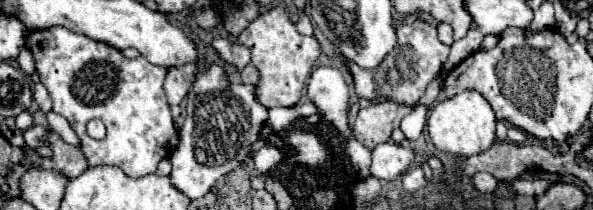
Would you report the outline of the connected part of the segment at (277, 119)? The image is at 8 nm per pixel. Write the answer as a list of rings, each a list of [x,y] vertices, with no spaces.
[[[312,102],[298,103],[298,105],[293,107],[286,107],[286,109],[274,107],[274,109],[270,109],[268,127],[280,135],[280,133],[292,129],[294,123],[296,123],[296,119],[313,114],[318,114],[318,109]]]

